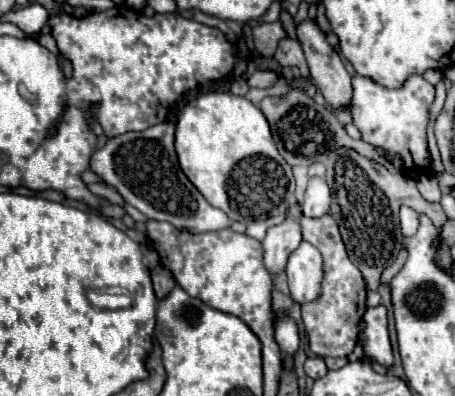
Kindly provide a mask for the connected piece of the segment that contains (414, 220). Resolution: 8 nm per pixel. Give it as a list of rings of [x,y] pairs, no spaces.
[[[400,208],[400,222],[402,222],[402,234],[412,236],[418,230],[418,214],[412,212],[412,208]]]

